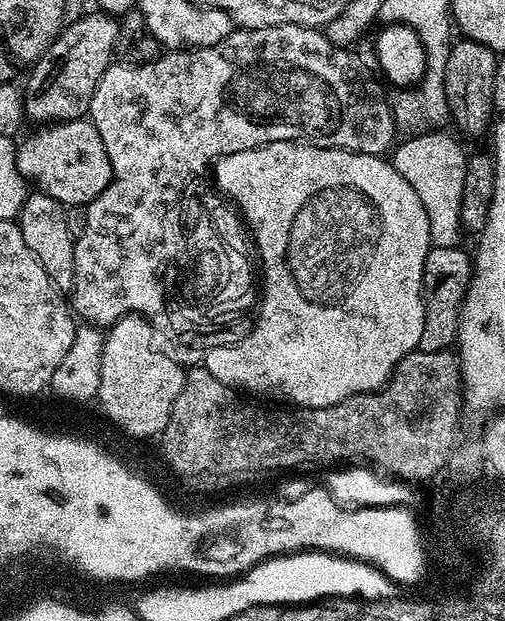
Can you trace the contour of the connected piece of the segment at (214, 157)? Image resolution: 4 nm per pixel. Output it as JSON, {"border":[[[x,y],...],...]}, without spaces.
{"border":[[[276,25],[275,27],[265,27],[264,29],[252,29],[247,31],[245,29],[236,29],[228,37],[224,37],[224,41],[220,41],[216,45],[211,47],[196,47],[193,51],[172,51],[163,54],[161,57],[155,57],[149,61],[114,61],[111,62],[109,69],[104,73],[104,77],[100,77],[100,81],[96,85],[96,93],[92,97],[90,102],[90,110],[88,112],[89,122],[93,123],[95,129],[100,133],[100,141],[104,141],[104,149],[108,153],[108,161],[110,162],[110,168],[114,174],[113,179],[110,180],[110,184],[99,193],[94,200],[85,208],[86,224],[84,225],[84,233],[77,236],[74,241],[74,286],[69,292],[68,299],[72,304],[72,311],[79,320],[85,321],[87,324],[93,324],[97,328],[109,329],[114,326],[117,319],[123,319],[126,315],[141,315],[142,318],[150,320],[150,326],[154,328],[155,332],[159,336],[167,335],[170,339],[182,338],[184,342],[190,343],[200,333],[200,326],[195,323],[194,320],[187,318],[187,314],[184,311],[183,306],[180,306],[177,302],[167,300],[162,303],[162,291],[165,291],[165,280],[162,279],[162,275],[165,274],[165,266],[169,263],[169,259],[174,256],[174,212],[173,204],[177,200],[178,196],[183,193],[183,189],[186,185],[193,184],[195,180],[199,178],[201,171],[211,166],[215,161],[222,159],[226,155],[232,153],[240,153],[241,151],[247,151],[253,147],[263,147],[266,143],[275,143],[276,141],[284,141],[289,139],[291,141],[306,140],[314,144],[315,147],[339,147],[341,151],[359,151],[365,155],[380,155],[385,156],[387,152],[395,146],[396,138],[394,139],[394,133],[396,134],[396,126],[394,122],[394,113],[391,104],[386,103],[386,95],[382,92],[382,87],[376,80],[370,79],[370,71],[366,68],[366,63],[360,56],[354,52],[354,49],[350,47],[337,47],[331,39],[326,36],[325,30],[316,27],[301,27],[300,25]]]}

